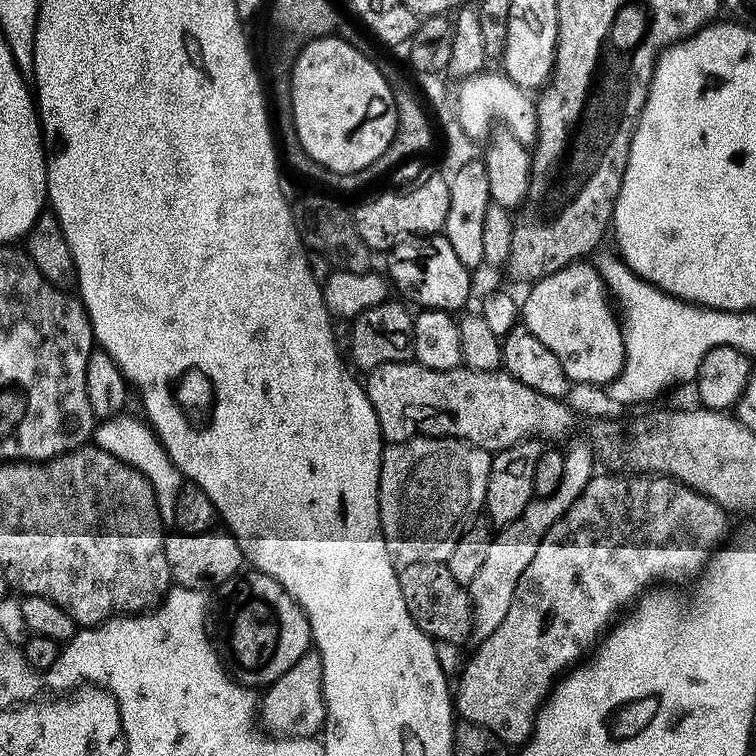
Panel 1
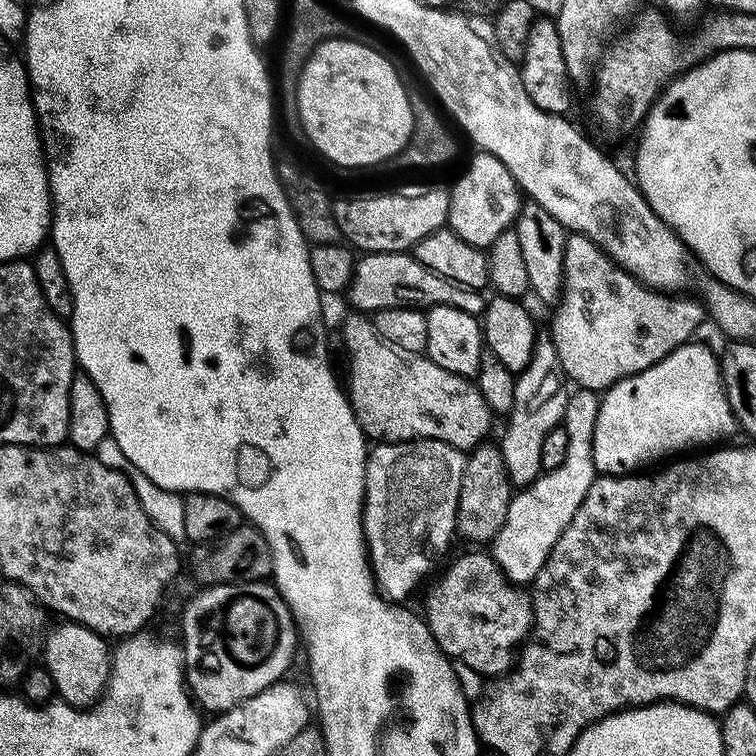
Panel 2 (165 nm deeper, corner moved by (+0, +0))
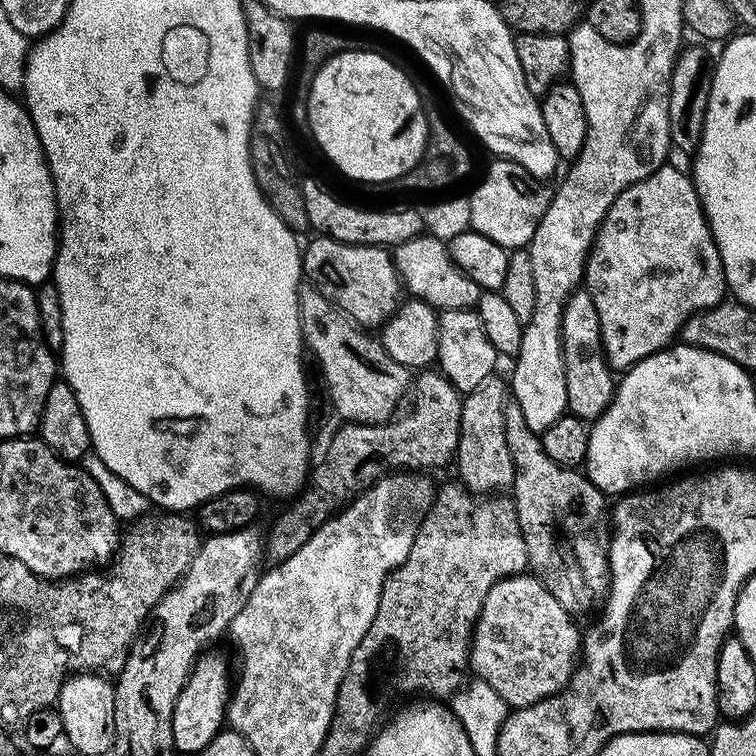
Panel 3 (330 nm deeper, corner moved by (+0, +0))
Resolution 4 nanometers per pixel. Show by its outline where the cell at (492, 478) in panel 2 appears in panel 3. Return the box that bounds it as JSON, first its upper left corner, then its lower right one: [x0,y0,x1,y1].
[454,374,514,494]

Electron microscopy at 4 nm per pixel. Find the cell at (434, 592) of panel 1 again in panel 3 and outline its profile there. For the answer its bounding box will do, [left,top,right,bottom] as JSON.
[470,575,582,710]

